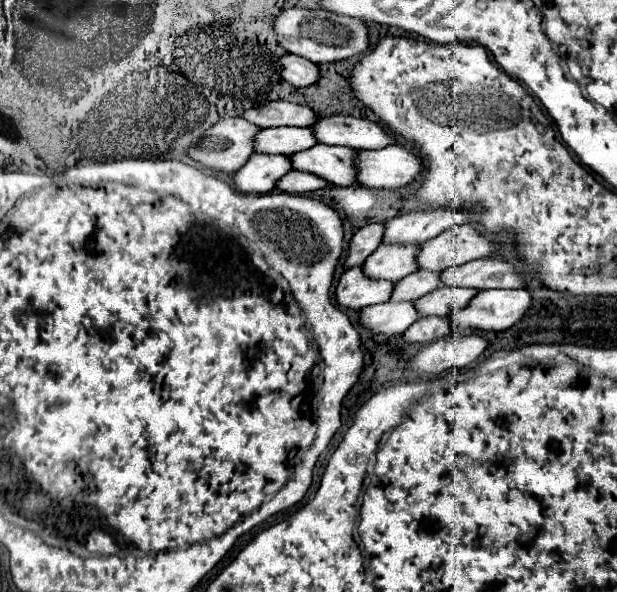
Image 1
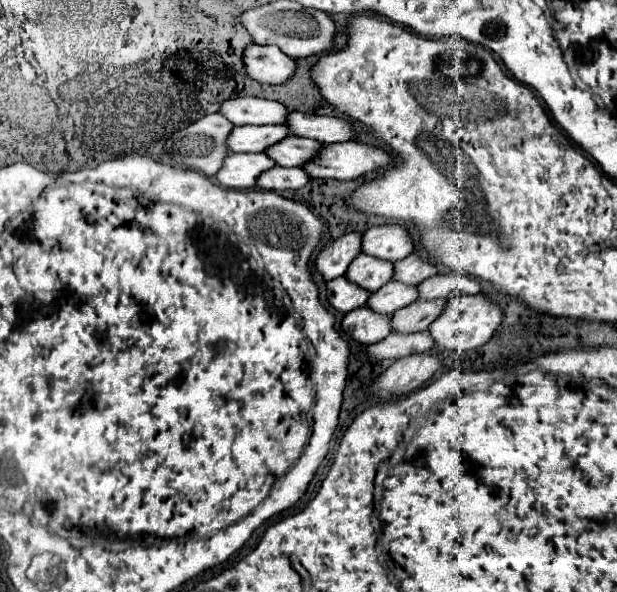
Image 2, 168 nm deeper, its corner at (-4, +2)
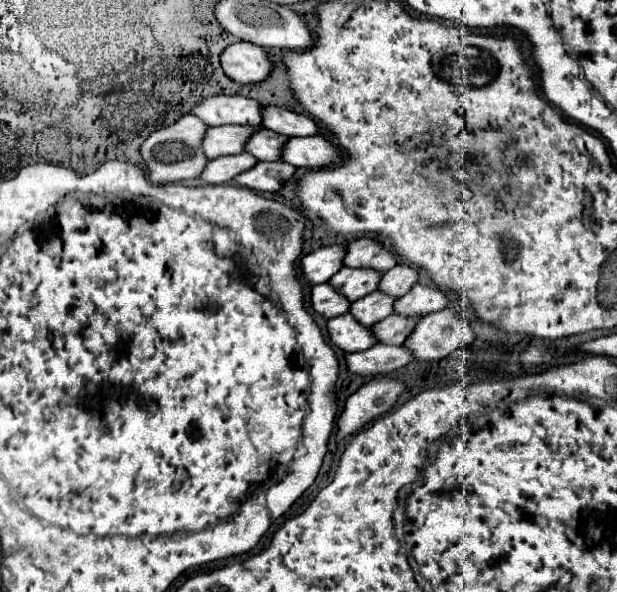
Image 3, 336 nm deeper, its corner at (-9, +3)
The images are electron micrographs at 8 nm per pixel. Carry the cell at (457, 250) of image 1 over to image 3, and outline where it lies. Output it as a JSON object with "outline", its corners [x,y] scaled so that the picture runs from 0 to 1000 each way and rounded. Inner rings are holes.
{"outline":[[[655,444],[655,448],[642,448],[622,461],[613,488],[635,502],[652,502],[671,485],[674,475],[677,475],[677,458],[668,448]]]}

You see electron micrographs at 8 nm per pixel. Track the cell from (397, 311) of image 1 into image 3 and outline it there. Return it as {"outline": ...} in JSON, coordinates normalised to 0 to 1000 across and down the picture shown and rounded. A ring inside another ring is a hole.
{"outline":[[[567,529],[541,535],[532,542],[532,563],[545,586],[558,590],[561,596],[571,593],[590,593],[609,583],[606,563],[600,563],[600,552],[583,549]]]}

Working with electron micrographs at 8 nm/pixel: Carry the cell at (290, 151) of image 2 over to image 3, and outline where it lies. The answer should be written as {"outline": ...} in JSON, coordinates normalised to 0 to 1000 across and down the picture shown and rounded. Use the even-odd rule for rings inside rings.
{"outline":[[[425,218],[405,231],[405,238],[399,242],[399,255],[408,258],[418,272],[451,272],[457,269],[464,238],[467,231],[457,231],[454,225],[444,225],[438,218]]]}

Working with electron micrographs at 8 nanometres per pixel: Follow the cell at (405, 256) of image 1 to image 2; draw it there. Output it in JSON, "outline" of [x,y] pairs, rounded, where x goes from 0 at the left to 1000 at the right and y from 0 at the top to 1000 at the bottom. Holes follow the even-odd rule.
{"outline":[[[582,429],[562,453],[559,470],[566,476],[579,476],[582,486],[611,493],[621,480],[630,476],[630,463],[637,459],[634,443],[618,443],[614,436],[598,436],[595,429]]]}

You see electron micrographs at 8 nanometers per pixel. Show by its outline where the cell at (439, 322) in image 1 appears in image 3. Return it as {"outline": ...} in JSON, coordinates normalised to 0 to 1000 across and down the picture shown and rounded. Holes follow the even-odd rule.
{"outline":[[[606,583],[593,593],[580,596],[564,596],[561,600],[561,617],[571,630],[577,633],[626,633],[635,630],[658,613],[671,610],[671,600],[665,600],[665,590],[655,583]]]}

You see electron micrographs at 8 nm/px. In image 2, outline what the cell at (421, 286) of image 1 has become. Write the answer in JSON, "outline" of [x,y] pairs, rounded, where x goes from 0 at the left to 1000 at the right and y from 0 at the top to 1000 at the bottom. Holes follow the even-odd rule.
{"outline":[[[627,476],[621,486],[605,493],[595,507],[595,520],[611,530],[637,530],[640,524],[676,507],[676,486],[650,483],[647,476]]]}

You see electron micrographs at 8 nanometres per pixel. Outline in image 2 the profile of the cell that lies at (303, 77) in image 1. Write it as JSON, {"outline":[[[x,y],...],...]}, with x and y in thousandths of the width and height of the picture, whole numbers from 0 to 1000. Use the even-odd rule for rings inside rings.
{"outline":[[[400,78],[394,108],[407,132],[433,142],[459,142],[478,122],[478,101],[459,91],[449,78]]]}

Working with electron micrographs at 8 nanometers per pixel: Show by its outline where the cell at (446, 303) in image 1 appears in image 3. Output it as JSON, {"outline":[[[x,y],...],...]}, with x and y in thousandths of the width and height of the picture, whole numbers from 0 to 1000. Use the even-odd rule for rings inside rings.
{"outline":[[[635,529],[622,542],[609,546],[603,552],[603,559],[606,559],[606,566],[609,566],[609,573],[616,579],[655,583],[658,569],[671,559],[671,552],[674,552],[677,542],[681,542],[681,535],[645,535],[642,529]]]}

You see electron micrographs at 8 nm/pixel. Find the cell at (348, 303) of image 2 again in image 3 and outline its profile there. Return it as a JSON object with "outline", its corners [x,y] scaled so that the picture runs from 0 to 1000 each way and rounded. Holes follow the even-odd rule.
{"outline":[[[519,478],[519,481],[506,485],[506,519],[528,539],[538,539],[538,535],[564,529],[567,508],[561,508],[561,502],[554,502],[554,495],[541,492],[541,485],[535,478]]]}

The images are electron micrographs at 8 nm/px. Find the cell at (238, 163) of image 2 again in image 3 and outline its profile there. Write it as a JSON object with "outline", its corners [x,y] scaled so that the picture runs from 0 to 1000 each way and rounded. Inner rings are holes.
{"outline":[[[386,258],[386,262],[373,262],[373,265],[353,265],[344,269],[331,292],[324,296],[324,302],[337,313],[353,313],[353,309],[373,309],[382,296],[395,292],[399,285],[408,285],[418,275],[418,269],[405,258]]]}

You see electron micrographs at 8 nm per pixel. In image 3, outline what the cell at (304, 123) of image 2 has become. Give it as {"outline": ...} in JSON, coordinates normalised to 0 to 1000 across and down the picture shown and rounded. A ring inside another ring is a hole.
{"outline":[[[428,181],[428,208],[431,218],[438,218],[467,231],[502,231],[502,228],[515,228],[519,215],[515,208],[489,191],[476,191],[470,184],[457,184],[457,181]],[[489,221],[502,221],[502,228],[489,228]]]}

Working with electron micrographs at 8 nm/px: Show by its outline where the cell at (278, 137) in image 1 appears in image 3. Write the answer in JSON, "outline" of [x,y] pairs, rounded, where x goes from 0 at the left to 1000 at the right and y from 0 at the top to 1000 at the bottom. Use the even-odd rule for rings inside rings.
{"outline":[[[360,211],[360,215],[340,215],[331,231],[331,258],[337,269],[350,269],[360,262],[386,262],[395,255],[399,238],[408,225],[415,225],[421,215],[405,211]]]}

